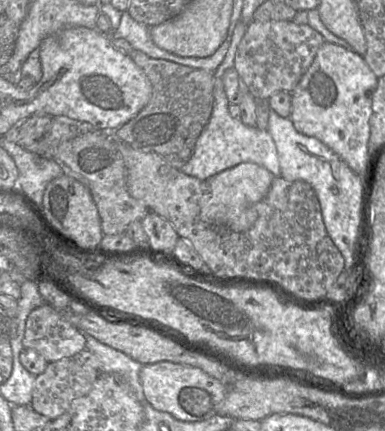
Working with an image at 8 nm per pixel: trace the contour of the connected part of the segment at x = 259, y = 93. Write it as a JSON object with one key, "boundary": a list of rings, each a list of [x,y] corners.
{"boundary":[[[252,21],[238,46],[234,67],[249,93],[256,100],[267,100],[275,93],[294,90],[324,42],[324,37],[308,24]]]}

